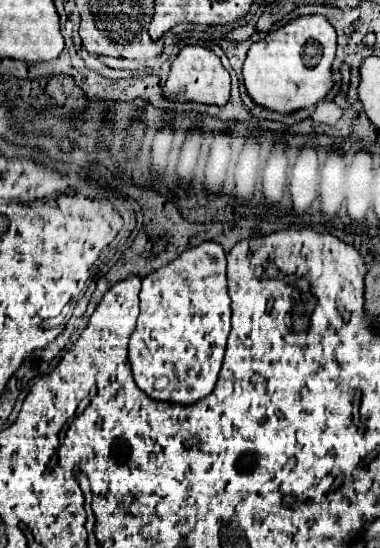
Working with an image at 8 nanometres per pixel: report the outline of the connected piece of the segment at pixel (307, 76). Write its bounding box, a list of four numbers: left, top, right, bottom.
[243,16,335,114]

